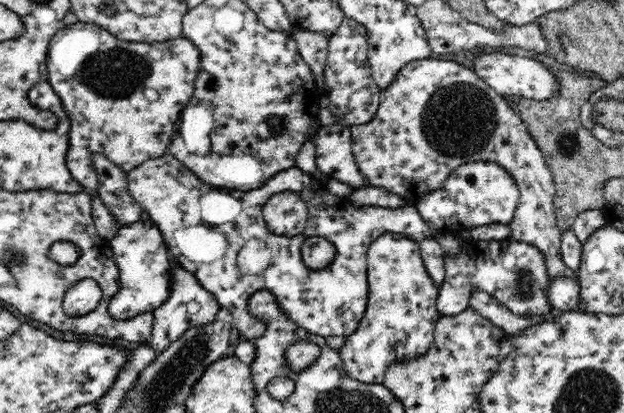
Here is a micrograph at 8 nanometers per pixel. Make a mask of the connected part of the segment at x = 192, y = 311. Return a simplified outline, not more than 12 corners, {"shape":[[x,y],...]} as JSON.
{"shape":[[173,267],[173,292],[151,311],[147,344],[165,350],[221,309],[192,273]]}

